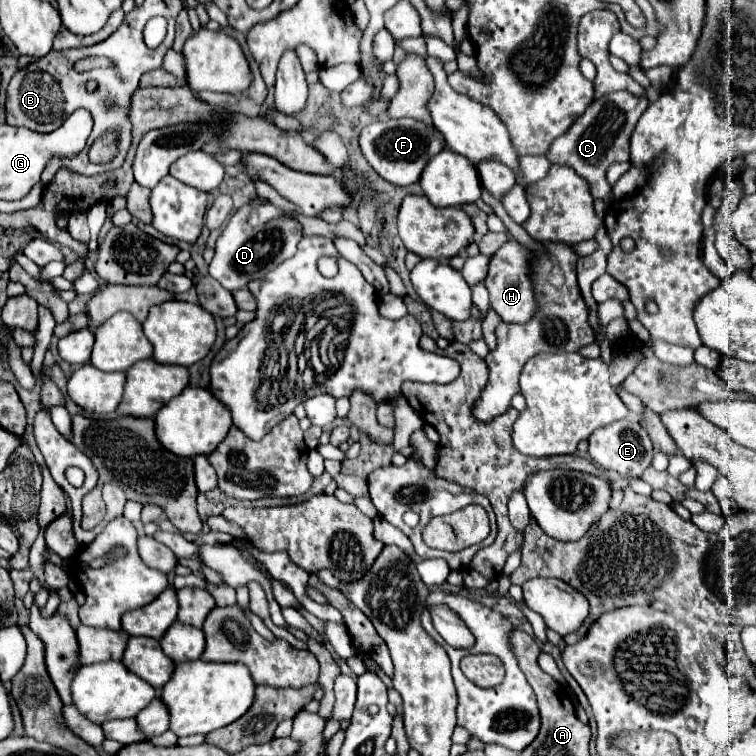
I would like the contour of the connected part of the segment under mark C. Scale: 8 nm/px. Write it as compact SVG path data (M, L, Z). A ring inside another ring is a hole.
M626 90L610 92L598 100L594 100L586 112L570 126L570 130L556 138L548 150L548 160L552 164L562 164L574 168L580 176L584 176L590 182L590 192L594 199L608 198L612 187L606 178L606 170L614 162L628 162L630 160L630 134L634 130L634 124L638 122L638 116L646 110L648 98L632 96Z

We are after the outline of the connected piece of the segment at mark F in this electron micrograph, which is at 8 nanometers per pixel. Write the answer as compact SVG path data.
M380 118L366 126L360 134L360 148L370 166L390 184L410 186L418 182L424 166L446 146L444 136L434 128L414 118Z

